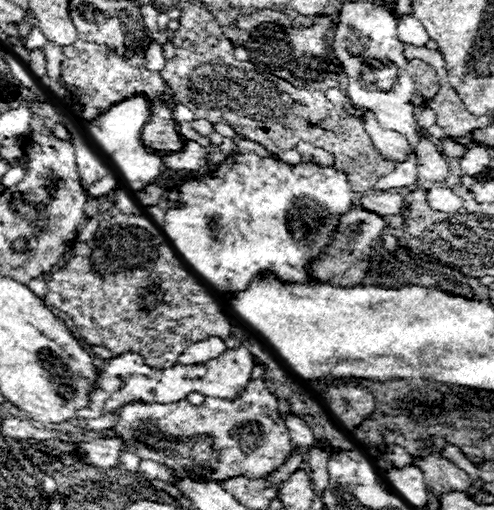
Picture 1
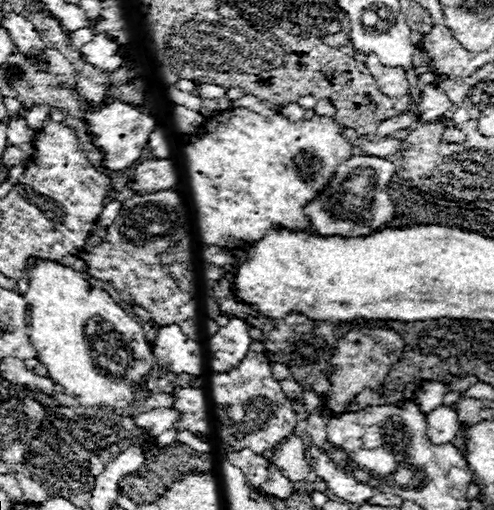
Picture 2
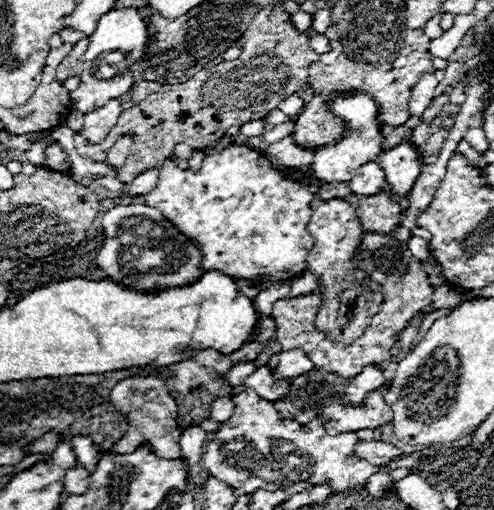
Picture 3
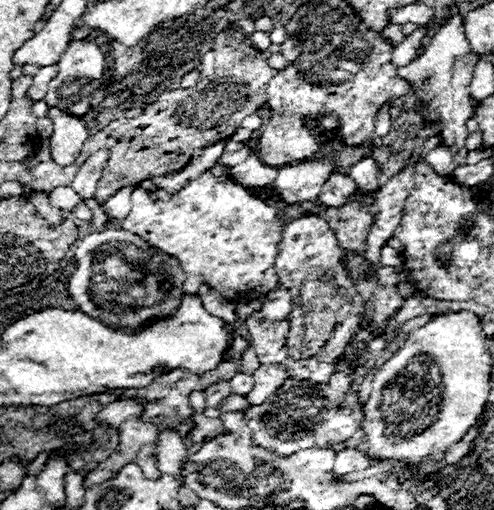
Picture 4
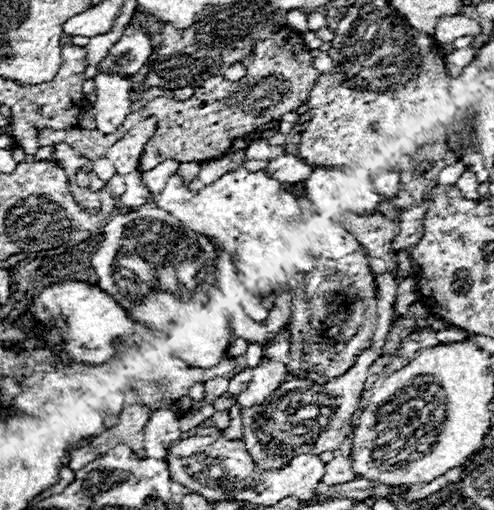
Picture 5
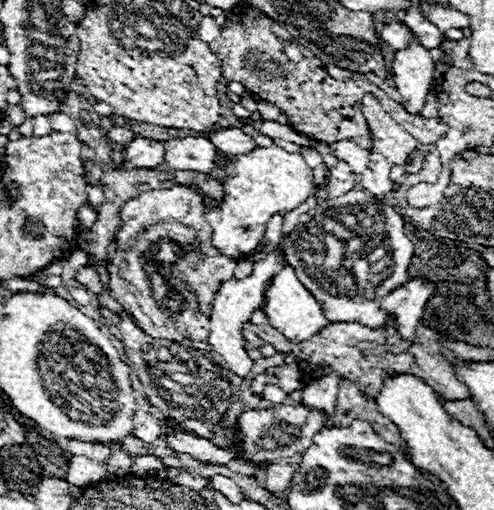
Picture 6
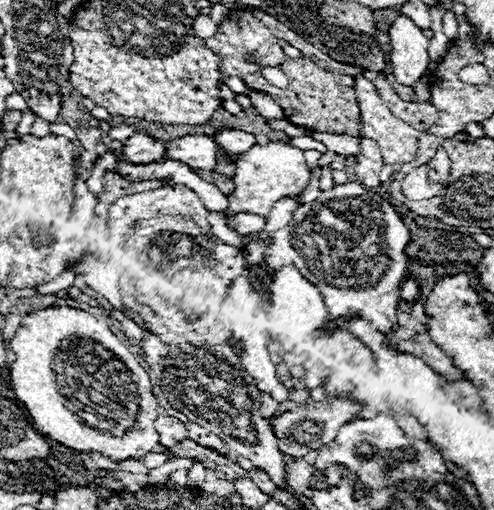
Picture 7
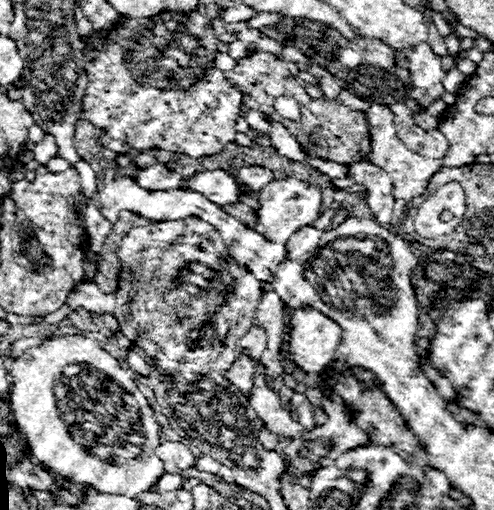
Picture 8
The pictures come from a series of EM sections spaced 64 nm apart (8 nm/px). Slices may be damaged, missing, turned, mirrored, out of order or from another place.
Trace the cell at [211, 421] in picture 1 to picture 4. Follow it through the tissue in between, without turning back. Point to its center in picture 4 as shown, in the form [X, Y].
[230, 471]

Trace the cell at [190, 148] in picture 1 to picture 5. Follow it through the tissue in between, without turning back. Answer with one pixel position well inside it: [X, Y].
[287, 169]

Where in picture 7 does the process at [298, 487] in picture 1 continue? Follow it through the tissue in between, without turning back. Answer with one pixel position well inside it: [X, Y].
[298, 474]

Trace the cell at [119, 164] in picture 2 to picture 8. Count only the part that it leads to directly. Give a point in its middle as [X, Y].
[143, 160]

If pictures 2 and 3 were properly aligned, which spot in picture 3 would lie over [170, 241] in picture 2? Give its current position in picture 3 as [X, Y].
[365, 278]

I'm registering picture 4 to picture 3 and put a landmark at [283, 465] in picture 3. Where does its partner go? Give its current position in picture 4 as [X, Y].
[269, 482]

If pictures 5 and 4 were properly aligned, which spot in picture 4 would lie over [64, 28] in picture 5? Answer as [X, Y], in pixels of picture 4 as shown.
[11, 63]

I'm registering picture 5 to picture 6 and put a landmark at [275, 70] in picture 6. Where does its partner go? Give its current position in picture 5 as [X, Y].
[249, 97]

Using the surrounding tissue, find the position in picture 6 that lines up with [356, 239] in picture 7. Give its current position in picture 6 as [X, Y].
[355, 249]

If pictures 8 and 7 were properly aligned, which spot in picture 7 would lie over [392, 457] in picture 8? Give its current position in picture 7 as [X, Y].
[392, 430]

